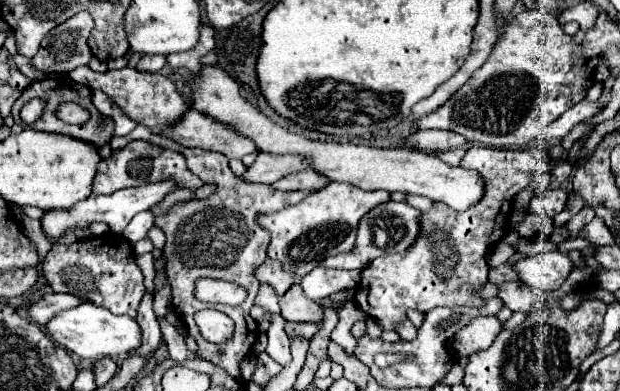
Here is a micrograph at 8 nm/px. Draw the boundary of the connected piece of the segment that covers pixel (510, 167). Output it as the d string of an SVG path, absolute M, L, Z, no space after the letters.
M471 147L463 161L459 163L463 169L477 169L485 183L485 195L475 203L475 207L469 207L467 211L451 211L451 207L445 207L445 203L433 201L433 207L425 213L421 213L421 231L419 239L399 255L381 255L373 259L363 271L361 281L355 293L355 301L361 305L361 309L377 317L387 331L393 331L393 327L407 319L407 309L417 309L421 313L431 311L433 307L455 307L455 305L469 305L469 307L481 307L485 301L477 297L473 291L479 289L483 283L487 283L487 255L489 251L505 237L505 221L509 221L513 211L513 197L533 179L531 173L547 173L549 167L549 153L541 149L491 149L491 147Z

